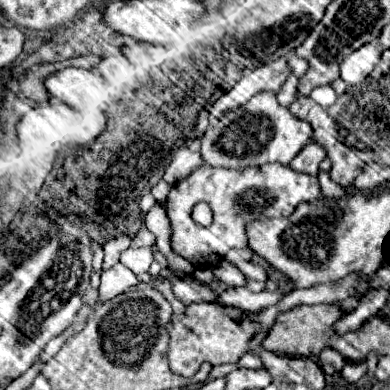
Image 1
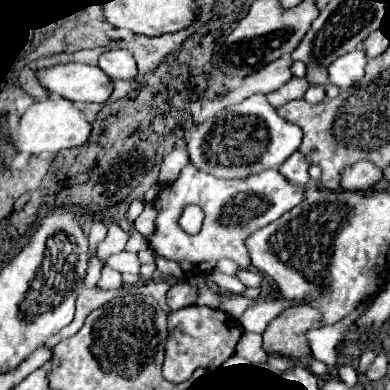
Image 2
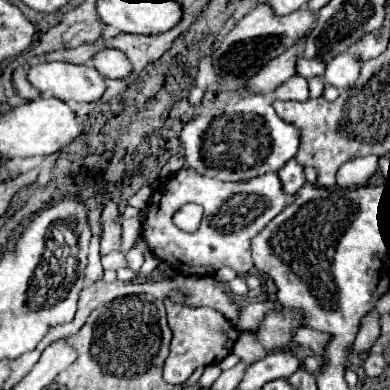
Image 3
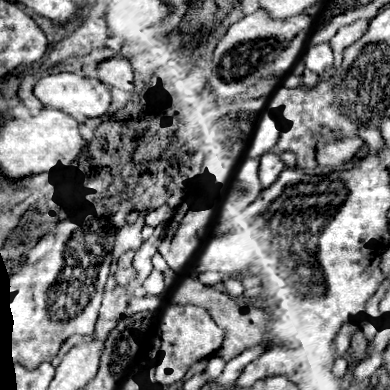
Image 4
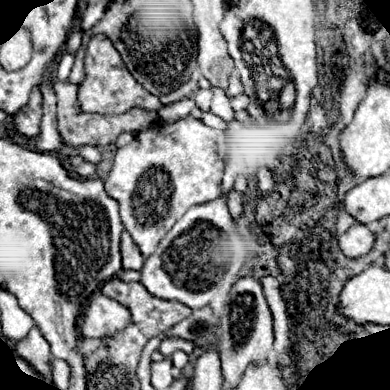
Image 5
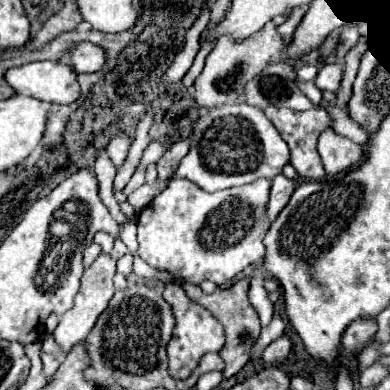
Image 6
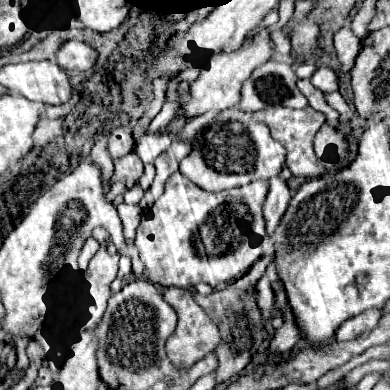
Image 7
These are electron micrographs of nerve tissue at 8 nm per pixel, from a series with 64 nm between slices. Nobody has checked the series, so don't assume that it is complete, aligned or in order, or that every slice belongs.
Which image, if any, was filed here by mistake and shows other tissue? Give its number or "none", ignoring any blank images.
none

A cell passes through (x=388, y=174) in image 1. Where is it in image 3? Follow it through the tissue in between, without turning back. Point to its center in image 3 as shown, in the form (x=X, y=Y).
(x=357, y=173)

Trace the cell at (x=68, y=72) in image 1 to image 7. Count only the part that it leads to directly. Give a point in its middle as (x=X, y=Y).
(x=45, y=83)

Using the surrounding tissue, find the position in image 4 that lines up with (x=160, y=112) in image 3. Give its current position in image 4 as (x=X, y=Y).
(x=179, y=126)

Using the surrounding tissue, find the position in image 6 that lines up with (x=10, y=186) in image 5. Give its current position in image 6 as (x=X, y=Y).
(x=335, y=317)

